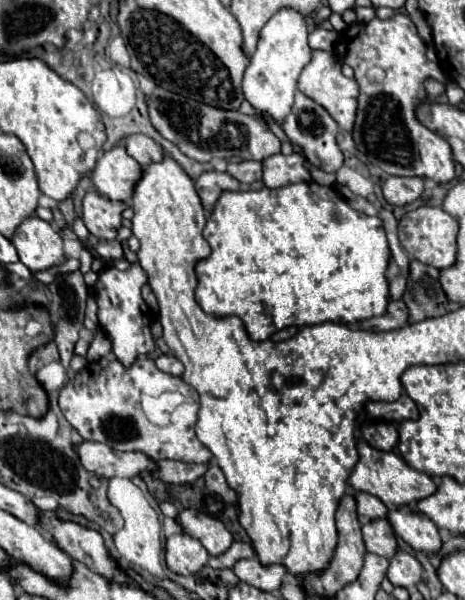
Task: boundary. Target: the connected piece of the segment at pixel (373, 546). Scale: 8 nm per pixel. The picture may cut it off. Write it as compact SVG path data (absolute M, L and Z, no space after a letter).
M375 519L367 525L363 525L363 541L369 553L381 555L381 557L391 557L397 551L397 541L391 525L387 519Z

